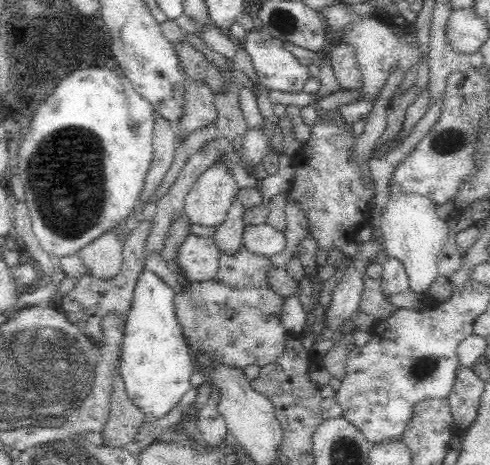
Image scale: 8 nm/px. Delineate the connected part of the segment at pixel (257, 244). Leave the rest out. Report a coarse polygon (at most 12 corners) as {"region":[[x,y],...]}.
{"region":[[267,223],[247,225],[243,244],[270,257],[286,249],[286,234]]}

